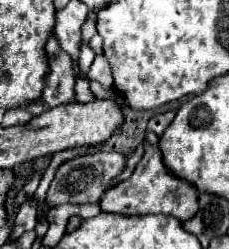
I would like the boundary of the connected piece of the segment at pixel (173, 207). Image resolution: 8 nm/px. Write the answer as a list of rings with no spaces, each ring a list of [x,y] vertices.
[[[144,142],[144,156],[138,162],[136,170],[132,172],[132,176],[128,180],[120,182],[118,186],[114,186],[112,190],[108,190],[102,196],[100,208],[102,208],[102,212],[114,212],[114,214],[124,214],[124,216],[166,214],[166,216],[174,216],[180,222],[184,222],[196,214],[198,194],[200,192],[192,184],[172,176],[166,170],[166,166],[162,162],[162,154],[156,146],[152,146],[150,142]]]

